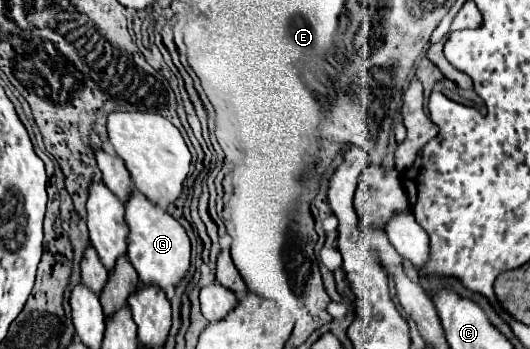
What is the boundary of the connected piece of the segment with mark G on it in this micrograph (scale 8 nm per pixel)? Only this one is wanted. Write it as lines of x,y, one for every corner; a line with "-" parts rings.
136,187
124,203
124,221
128,225
128,259
140,275
142,283
154,283
164,291
174,287
190,267
190,239
184,227
168,215
166,209
150,203

